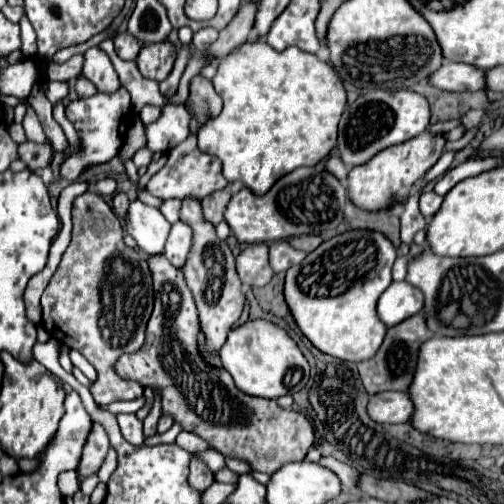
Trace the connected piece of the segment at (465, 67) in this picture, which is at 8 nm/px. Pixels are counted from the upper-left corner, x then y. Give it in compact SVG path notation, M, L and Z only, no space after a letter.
M443 62L441 68L437 68L429 76L429 84L439 90L449 90L449 92L483 90L485 88L485 72L471 64Z

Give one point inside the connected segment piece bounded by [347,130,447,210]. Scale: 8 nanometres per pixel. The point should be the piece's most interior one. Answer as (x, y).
(386, 180)

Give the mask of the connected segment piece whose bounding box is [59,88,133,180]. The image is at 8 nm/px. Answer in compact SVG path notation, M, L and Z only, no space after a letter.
M119 88L113 94L95 94L89 98L77 98L71 100L65 108L65 116L67 120L75 126L77 134L79 134L79 152L75 156L65 156L65 160L61 162L61 176L67 180L75 180L79 178L89 166L97 166L97 164L105 164L109 162L113 156L117 156L123 136L125 136L128 125L131 125L132 105L129 92L125 88Z

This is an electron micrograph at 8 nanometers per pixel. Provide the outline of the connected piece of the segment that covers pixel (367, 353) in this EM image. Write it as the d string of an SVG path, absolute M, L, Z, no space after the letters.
M347 230L343 234L337 234L329 240L325 240L321 246L317 246L313 252L307 254L307 258L291 266L285 276L285 302L299 326L299 330L305 334L305 338L321 352L329 356L337 356L339 360L347 362L361 362L375 356L379 350L387 326L377 318L377 300L391 284L391 266L397 258L397 250L391 244L391 240L373 230Z

